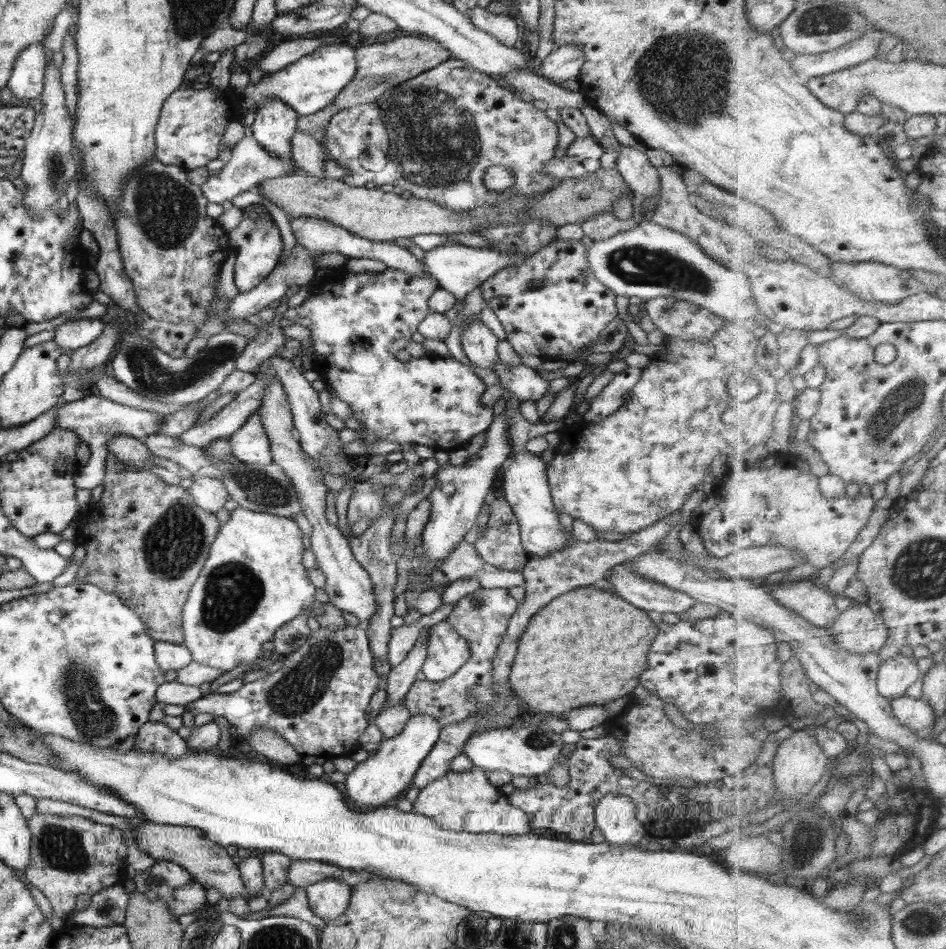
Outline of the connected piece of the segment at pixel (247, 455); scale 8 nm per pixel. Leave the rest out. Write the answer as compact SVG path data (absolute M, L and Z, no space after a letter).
M258 409L246 419L246 423L238 431L234 431L234 434L228 437L228 444L230 444L232 455L240 462L252 466L272 463L270 439L266 435Z

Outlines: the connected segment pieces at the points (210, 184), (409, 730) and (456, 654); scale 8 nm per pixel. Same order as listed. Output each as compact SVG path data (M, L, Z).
M244 135L243 138L231 148L231 155L228 162L222 167L222 170L216 176L209 176L207 182L200 188L208 202L223 204L225 200L231 201L234 196L245 190L255 190L258 183L268 178L278 178L279 176L291 175L293 172L300 173L295 163L290 160L277 158L270 152L267 152L253 136Z
M426 713L411 715L402 732L392 738L383 738L379 742L380 747L346 775L344 786L349 804L360 810L377 809L404 792L404 789L412 784L422 761L438 742L440 730L440 723L432 715Z
M445 620L428 629L426 660L421 670L426 680L442 682L456 674L470 660L470 646Z

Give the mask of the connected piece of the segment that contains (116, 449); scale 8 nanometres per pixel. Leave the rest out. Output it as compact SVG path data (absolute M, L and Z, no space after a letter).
M118 433L112 437L112 439L108 440L107 452L112 452L114 454L114 458L119 460L120 462L126 463L130 466L136 466L138 470L152 470L155 465L150 457L154 454L146 448L146 444L140 442L138 439L133 436Z

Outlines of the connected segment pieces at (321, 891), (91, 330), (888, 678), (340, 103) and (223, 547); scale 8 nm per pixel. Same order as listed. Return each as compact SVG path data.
M330 877L304 888L310 909L322 920L340 917L350 905L351 888L340 877Z
M82 318L61 324L54 329L54 342L70 350L92 344L102 334L106 321L104 318Z
M900 655L889 658L881 668L879 689L883 696L892 700L907 696L912 684L924 677L920 664L914 658Z
M413 34L367 46L361 45L355 48L354 57L356 57L356 65L358 65L356 76L350 85L347 85L346 89L333 100L333 104L339 108L339 112L360 104L374 103L374 100L382 94L391 92L393 87L398 87L398 84L446 62L451 56L450 51L438 41Z
M240 506L231 511L228 521L219 527L218 535L216 535L214 542L210 545L209 556L198 578L198 582L192 586L188 599L184 604L181 629L184 636L183 646L186 646L190 650L194 662L228 672L239 664L261 660L266 654L262 649L262 645L266 642L273 641L274 634L284 624L294 621L294 618L297 618L298 614L312 607L315 602L314 595L317 588L309 580L308 571L303 566L305 548L302 538L304 538L304 532L302 532L298 524L291 517L276 516L276 514L268 514L268 512L254 512L253 510L246 510L246 508Z

